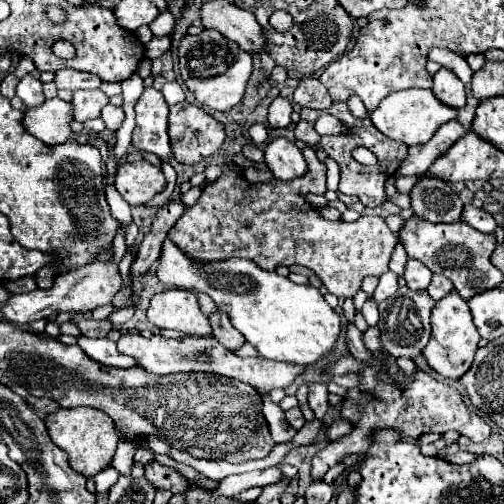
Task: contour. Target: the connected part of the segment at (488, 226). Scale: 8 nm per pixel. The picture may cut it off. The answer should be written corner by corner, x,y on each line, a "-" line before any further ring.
465,205
463,213
461,213
461,221
465,221
467,225
471,225
473,229
477,229
481,233
493,233
497,227
493,215
489,215
483,209
477,209
475,205

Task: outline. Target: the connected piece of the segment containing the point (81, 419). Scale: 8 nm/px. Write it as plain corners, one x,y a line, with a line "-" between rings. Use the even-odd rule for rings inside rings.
91,407
59,409
45,417
45,425
51,441
69,455
69,465
73,471
85,477
95,477
97,473
101,473
111,465
111,459
119,443
119,435
115,431
113,419
109,419
109,415
105,415
103,411

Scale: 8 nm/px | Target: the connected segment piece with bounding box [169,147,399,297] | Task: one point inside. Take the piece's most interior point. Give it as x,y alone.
272,222

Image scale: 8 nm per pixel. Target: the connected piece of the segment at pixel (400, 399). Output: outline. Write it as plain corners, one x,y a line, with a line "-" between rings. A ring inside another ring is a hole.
369,327
363,333
363,343
367,347
367,351
373,355
373,359
369,363
359,363
359,359
351,357
351,355
343,355
335,361
331,361
325,367
325,373
335,377
335,375
347,375
347,373
355,373
359,377
359,385
357,391
359,395
347,395
343,399
343,407
341,407
341,417
353,421
357,427
355,431
345,437
339,439
335,443
329,443
325,449
321,449
313,461
311,461
311,477
313,481
321,481
323,475
327,473
327,469
331,469
333,465
337,465
337,461
347,455
347,453
365,453
367,447
371,445
369,441
369,433
375,429
399,429
405,439
419,439
425,433
447,433
447,431
459,431
461,435
469,437
475,443
481,443
485,439
489,439
491,435
491,427
477,415
473,413
465,403
463,397
459,395
457,389
453,389
451,385
433,379
429,373
425,373
423,369
415,369
413,377
409,379
403,369
397,367
395,359
381,347
381,339
379,339
379,327
-
387,373
389,381
381,381
379,375

